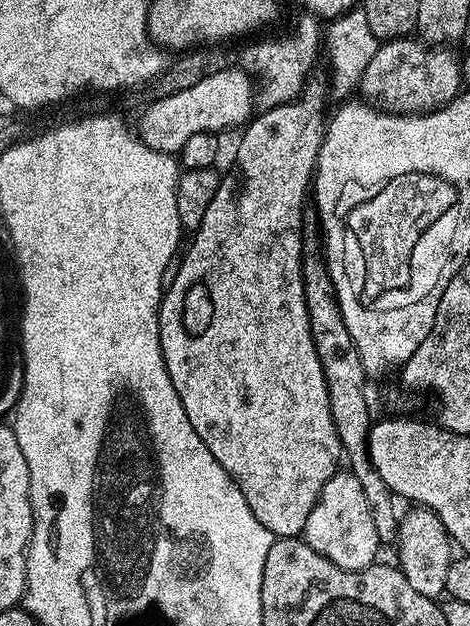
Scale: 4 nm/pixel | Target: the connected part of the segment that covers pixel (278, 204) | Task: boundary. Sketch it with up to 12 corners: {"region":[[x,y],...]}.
{"region":[[329,85],[242,130],[159,302],[169,379],[276,538],[343,444],[303,286]]}

